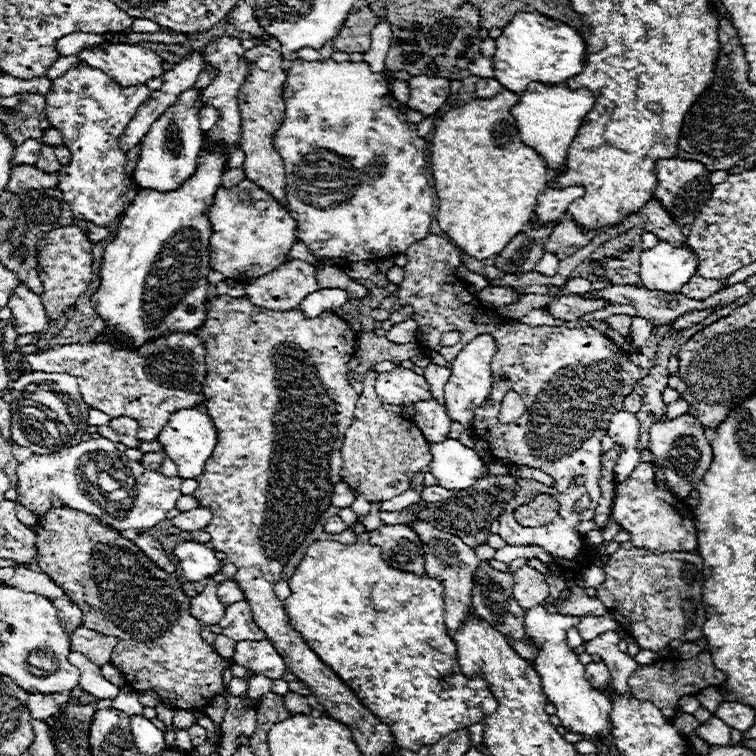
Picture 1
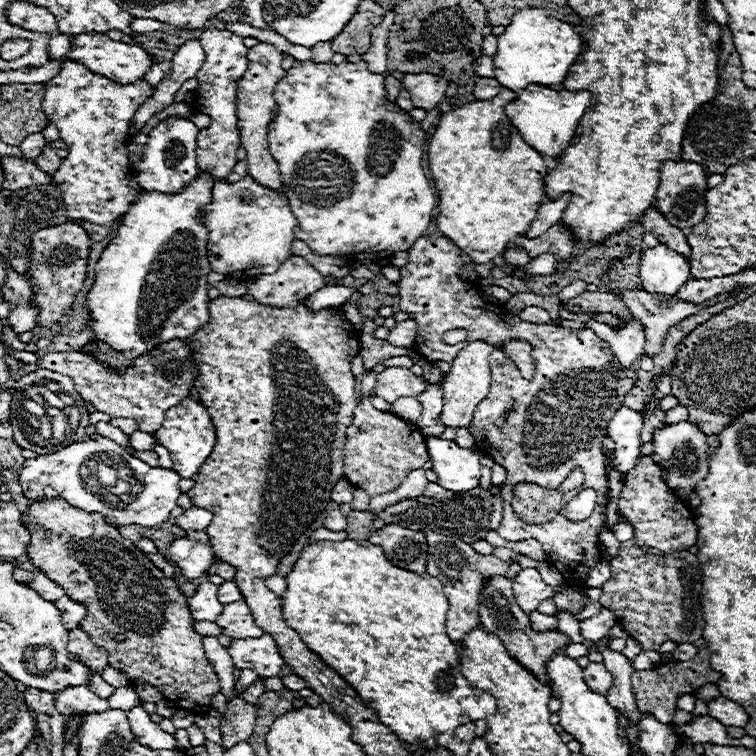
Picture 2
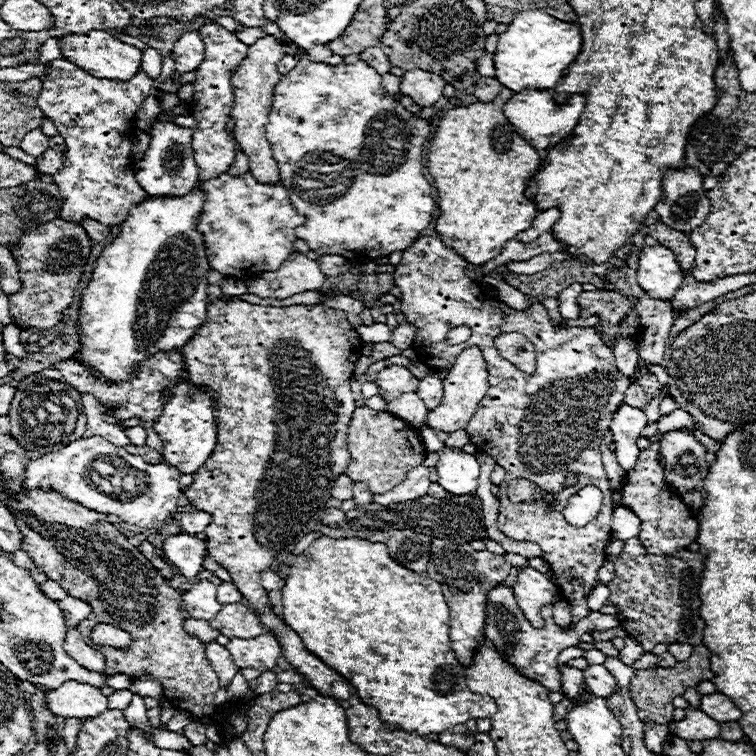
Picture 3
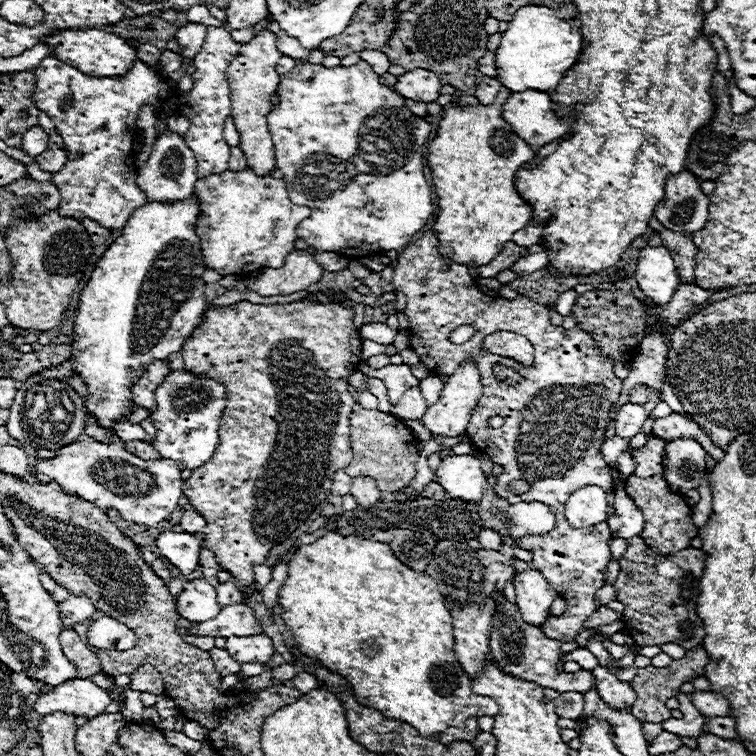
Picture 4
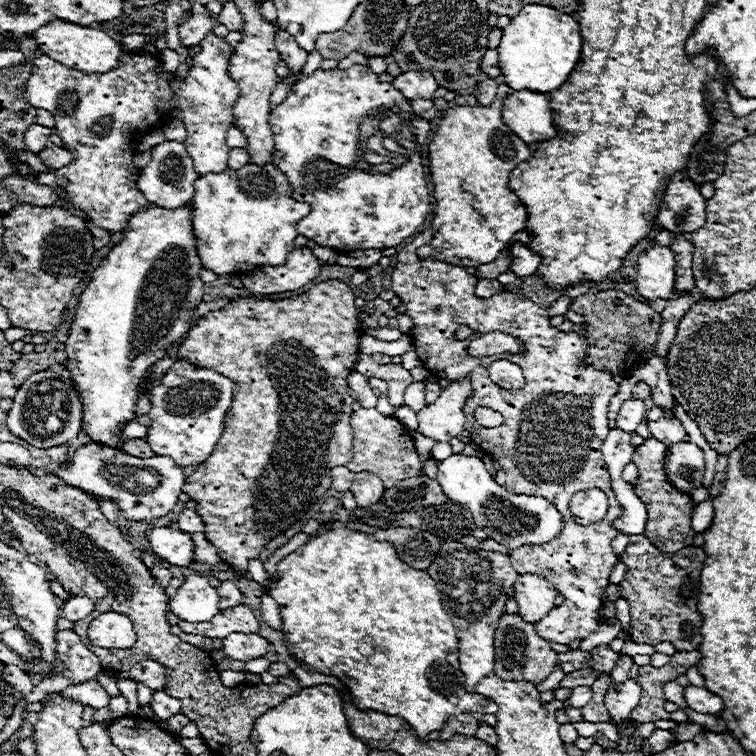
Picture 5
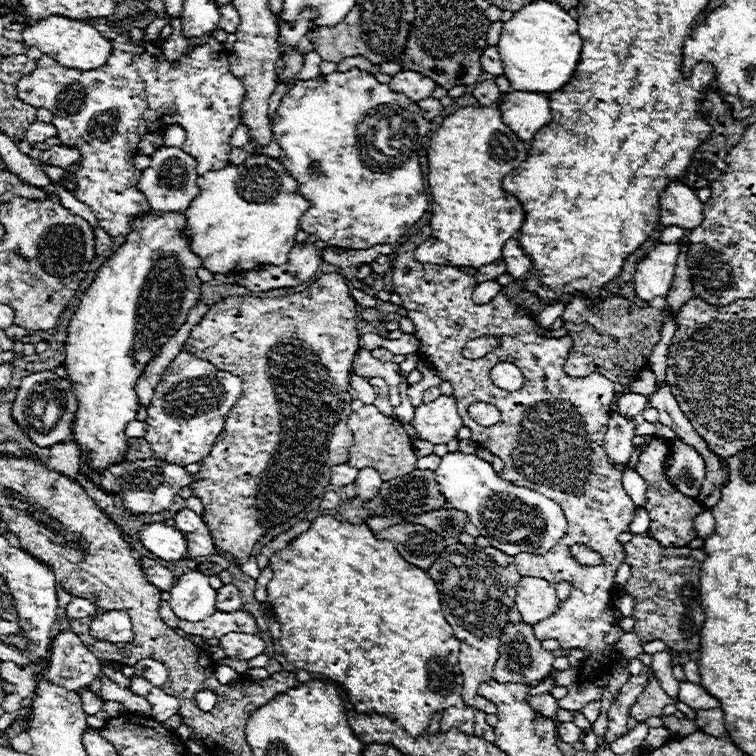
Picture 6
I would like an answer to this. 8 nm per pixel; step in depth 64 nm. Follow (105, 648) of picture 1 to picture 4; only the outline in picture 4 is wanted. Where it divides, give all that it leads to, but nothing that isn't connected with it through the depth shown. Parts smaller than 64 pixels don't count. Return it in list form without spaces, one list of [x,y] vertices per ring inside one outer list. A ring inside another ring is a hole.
[[[72,628],[64,630],[60,638],[62,638],[60,642],[62,642],[64,656],[68,656],[68,660],[72,660],[76,668],[80,668],[80,676],[92,676],[102,672],[100,658],[82,642],[82,638]]]

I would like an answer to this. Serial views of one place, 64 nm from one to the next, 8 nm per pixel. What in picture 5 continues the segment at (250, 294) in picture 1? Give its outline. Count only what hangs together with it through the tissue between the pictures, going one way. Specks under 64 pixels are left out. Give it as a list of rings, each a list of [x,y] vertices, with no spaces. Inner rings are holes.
[[[296,248],[296,252],[288,256],[288,264],[284,264],[284,268],[258,268],[256,272],[242,276],[242,284],[254,294],[282,294],[306,286],[318,274],[320,262],[312,250]]]

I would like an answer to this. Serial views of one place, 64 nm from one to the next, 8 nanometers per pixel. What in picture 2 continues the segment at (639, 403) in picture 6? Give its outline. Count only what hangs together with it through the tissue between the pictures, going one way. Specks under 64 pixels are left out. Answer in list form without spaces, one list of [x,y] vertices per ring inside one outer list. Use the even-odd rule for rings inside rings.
[[[620,408],[616,410],[614,418],[608,422],[608,436],[614,440],[616,448],[614,448],[614,462],[616,462],[616,470],[626,474],[630,472],[638,458],[640,458],[640,430],[642,430],[644,422],[640,412],[630,410],[630,408]]]

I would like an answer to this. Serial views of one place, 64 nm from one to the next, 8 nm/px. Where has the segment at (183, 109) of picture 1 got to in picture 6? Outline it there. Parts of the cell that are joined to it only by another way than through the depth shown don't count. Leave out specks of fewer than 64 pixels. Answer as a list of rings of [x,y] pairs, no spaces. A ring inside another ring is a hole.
[[[160,146],[150,158],[150,166],[140,176],[138,190],[146,196],[150,208],[156,212],[184,212],[200,192],[196,186],[196,160],[180,146]]]

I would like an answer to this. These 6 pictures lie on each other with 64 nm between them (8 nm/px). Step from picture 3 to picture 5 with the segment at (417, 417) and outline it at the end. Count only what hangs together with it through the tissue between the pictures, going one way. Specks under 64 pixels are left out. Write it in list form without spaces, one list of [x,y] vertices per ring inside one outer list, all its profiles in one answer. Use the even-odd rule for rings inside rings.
[[[414,382],[406,388],[406,394],[404,394],[404,404],[408,408],[412,408],[414,412],[420,412],[422,410],[422,390],[424,390],[424,382]]]

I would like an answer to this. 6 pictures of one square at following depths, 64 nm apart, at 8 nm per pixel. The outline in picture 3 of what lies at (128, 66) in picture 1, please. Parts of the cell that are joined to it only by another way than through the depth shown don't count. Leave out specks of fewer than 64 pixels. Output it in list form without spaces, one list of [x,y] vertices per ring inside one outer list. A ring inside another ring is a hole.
[[[90,30],[86,34],[70,34],[60,40],[60,50],[66,60],[74,62],[76,66],[84,68],[88,74],[96,78],[110,78],[110,80],[130,80],[142,66],[142,50],[130,44],[124,44],[112,38],[110,32],[104,30]]]

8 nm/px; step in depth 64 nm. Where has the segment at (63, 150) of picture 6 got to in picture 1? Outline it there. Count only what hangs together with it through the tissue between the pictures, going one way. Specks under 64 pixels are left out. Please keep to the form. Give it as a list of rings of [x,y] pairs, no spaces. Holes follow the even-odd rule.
[[[42,146],[42,148],[40,148],[40,158],[38,158],[38,162],[36,162],[36,168],[42,170],[42,172],[48,172],[48,174],[60,170],[60,162],[58,162],[58,158],[54,156],[54,152],[52,152],[50,146]]]

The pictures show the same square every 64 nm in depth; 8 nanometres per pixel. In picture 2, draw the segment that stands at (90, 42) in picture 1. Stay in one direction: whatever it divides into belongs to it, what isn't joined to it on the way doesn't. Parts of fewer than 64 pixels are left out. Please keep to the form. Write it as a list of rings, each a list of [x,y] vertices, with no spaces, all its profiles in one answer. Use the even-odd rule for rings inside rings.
[[[56,34],[56,36],[52,36],[50,44],[48,44],[50,60],[68,58],[68,52],[72,50],[72,40],[74,40],[74,36],[68,36],[68,34]]]

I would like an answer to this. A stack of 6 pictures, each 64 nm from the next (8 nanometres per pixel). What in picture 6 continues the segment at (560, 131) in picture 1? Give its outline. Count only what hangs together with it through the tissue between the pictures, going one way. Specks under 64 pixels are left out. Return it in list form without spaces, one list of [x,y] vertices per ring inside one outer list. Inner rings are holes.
[[[512,92],[506,94],[500,106],[502,120],[516,136],[524,142],[530,142],[536,132],[552,120],[548,98],[540,92]]]

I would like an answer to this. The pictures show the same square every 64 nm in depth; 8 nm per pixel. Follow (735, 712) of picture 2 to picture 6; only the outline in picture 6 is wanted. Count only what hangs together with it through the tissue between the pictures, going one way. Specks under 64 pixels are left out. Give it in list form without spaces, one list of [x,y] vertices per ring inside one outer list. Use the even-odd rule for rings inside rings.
[[[682,682],[680,684],[680,692],[678,692],[680,702],[684,702],[686,706],[694,708],[694,710],[712,710],[712,708],[720,708],[720,702],[710,696],[702,686],[692,684],[692,682]]]

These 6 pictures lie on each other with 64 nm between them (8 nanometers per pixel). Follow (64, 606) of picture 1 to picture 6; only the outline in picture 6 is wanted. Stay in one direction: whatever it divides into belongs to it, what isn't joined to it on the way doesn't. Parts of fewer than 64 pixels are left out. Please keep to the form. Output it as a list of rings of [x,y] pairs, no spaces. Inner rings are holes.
[[[72,596],[70,604],[66,606],[66,616],[68,620],[76,620],[76,618],[86,618],[92,616],[96,610],[94,602],[88,598],[80,598],[80,596]]]

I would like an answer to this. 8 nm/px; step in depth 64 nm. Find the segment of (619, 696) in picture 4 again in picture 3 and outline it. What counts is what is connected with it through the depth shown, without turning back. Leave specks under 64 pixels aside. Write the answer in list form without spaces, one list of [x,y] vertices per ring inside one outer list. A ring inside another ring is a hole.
[[[594,664],[594,666],[588,666],[584,670],[584,682],[586,682],[586,688],[596,694],[596,696],[604,696],[608,698],[614,690],[616,690],[616,680],[614,676],[602,666],[602,664]]]

